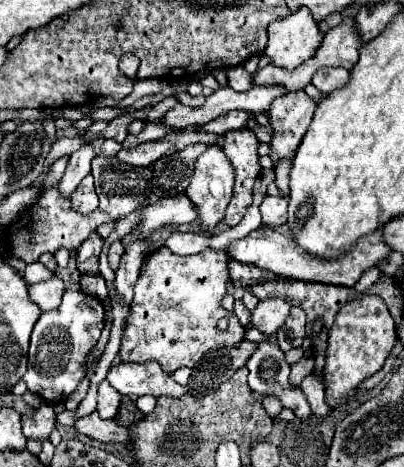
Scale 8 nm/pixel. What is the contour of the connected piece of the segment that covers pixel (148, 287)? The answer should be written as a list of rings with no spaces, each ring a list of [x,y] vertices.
[[[167,248],[151,254],[135,284],[135,298],[131,302],[119,358],[137,364],[155,360],[163,372],[171,374],[181,366],[193,368],[211,348],[241,342],[245,328],[233,312],[221,306],[229,282],[227,260],[223,250],[211,248],[195,256],[175,256],[167,252]]]

